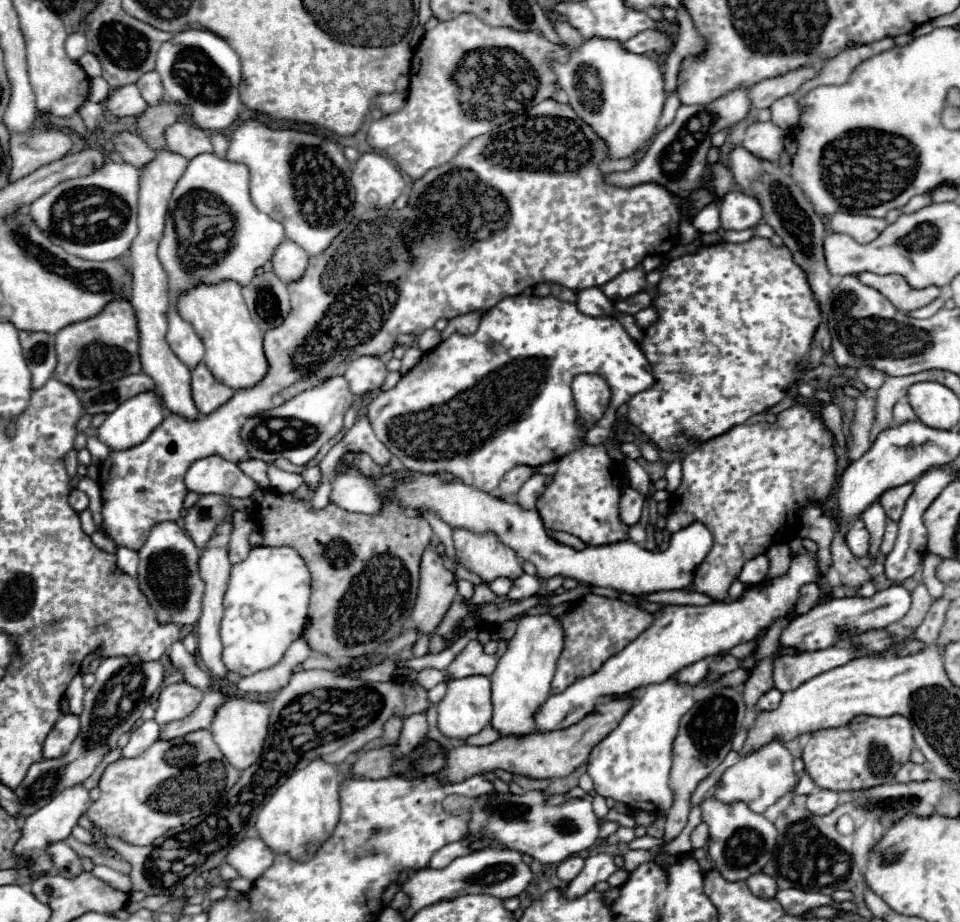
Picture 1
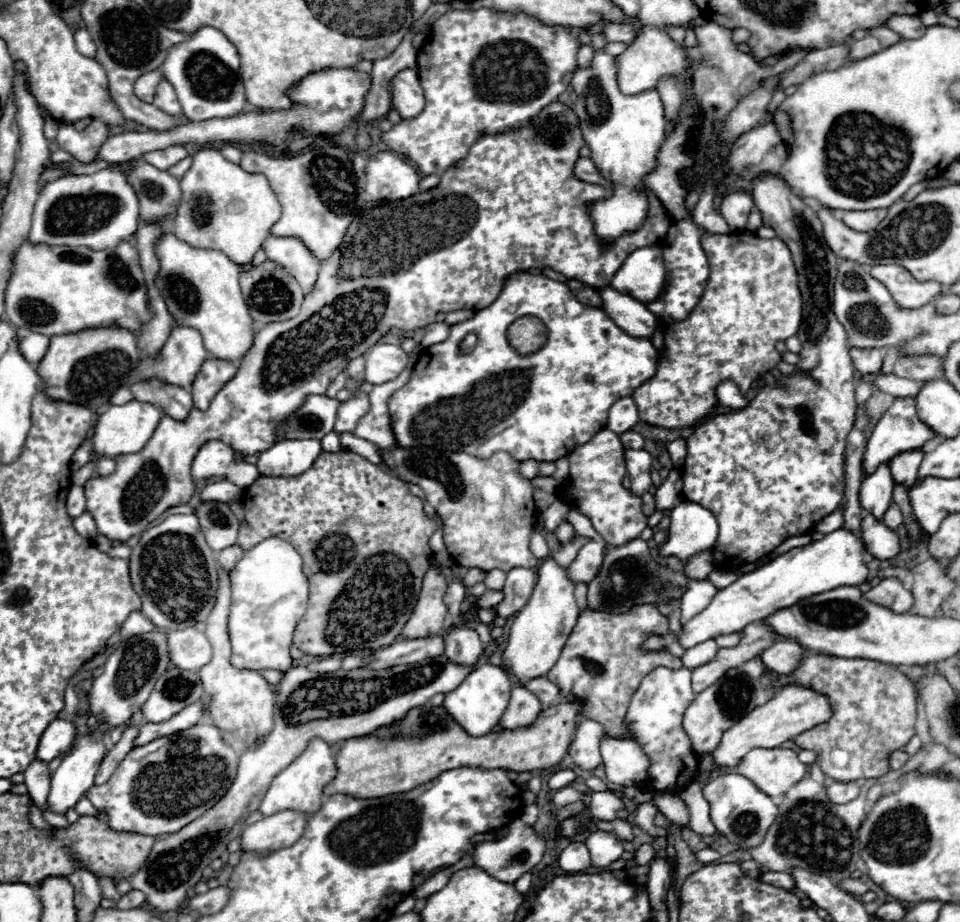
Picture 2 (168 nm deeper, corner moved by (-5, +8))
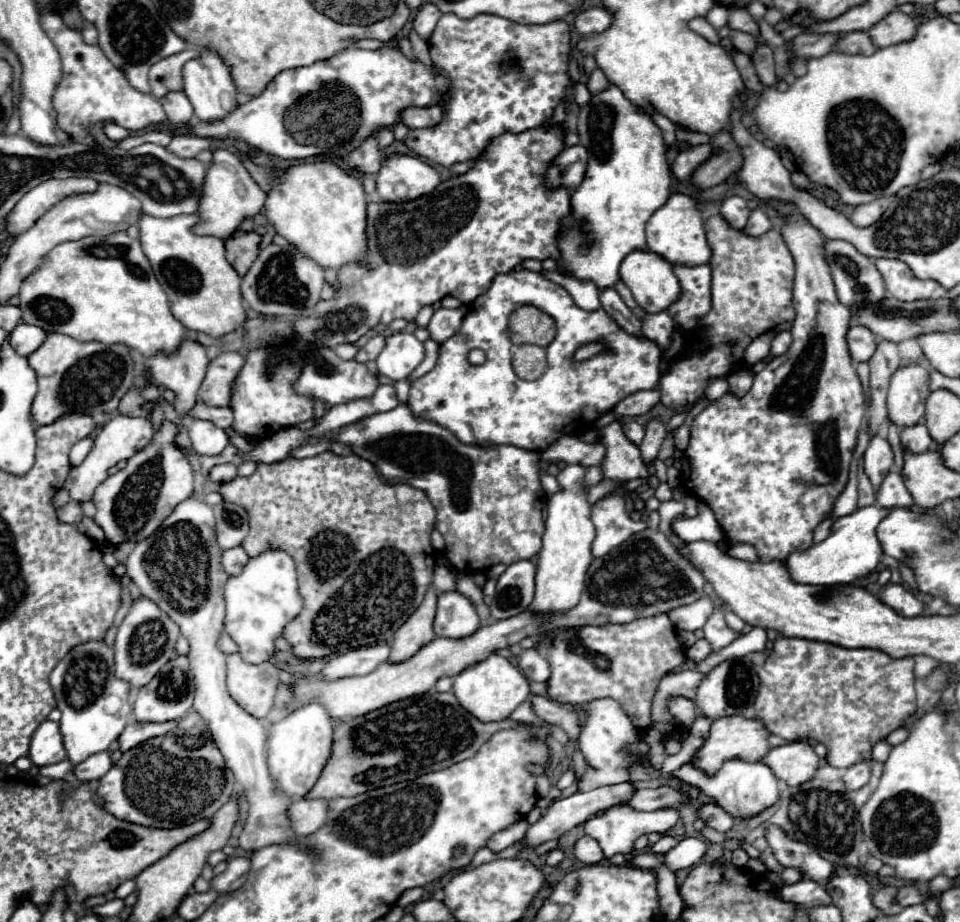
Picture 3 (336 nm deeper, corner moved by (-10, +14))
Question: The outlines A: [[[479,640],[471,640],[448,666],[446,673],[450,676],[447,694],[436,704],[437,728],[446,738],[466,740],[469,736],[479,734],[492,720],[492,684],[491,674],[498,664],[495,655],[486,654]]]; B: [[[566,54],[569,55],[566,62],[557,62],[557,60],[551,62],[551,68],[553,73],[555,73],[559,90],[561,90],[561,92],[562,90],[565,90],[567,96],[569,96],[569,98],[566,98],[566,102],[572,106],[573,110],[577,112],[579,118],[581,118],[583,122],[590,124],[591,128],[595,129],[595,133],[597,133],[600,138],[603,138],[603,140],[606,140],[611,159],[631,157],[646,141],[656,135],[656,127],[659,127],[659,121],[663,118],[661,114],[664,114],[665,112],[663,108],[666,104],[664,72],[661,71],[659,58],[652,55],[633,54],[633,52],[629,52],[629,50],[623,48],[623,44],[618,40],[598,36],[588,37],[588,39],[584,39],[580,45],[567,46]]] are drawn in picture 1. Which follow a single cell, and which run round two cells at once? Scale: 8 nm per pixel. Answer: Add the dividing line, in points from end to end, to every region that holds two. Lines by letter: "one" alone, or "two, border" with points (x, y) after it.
A: two, border (489, 677), (476, 674), (450, 679)
B: one

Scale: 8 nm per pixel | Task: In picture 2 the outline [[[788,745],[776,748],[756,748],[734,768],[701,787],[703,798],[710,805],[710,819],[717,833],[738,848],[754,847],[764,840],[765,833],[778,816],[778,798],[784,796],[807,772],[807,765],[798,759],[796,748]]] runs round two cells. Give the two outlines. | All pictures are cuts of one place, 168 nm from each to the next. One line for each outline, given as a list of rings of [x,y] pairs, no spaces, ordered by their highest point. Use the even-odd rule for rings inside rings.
[[[788,745],[776,748],[756,748],[749,752],[742,762],[725,773],[740,773],[752,780],[762,792],[778,800],[796,782],[800,782],[807,772],[807,765],[798,759],[796,748]]]
[[[724,773],[704,784],[701,792],[710,805],[710,819],[717,833],[722,834],[724,840],[728,838],[730,842],[736,842],[734,846],[738,848],[750,849],[759,845],[778,816],[778,800],[762,792],[752,780],[740,773]]]

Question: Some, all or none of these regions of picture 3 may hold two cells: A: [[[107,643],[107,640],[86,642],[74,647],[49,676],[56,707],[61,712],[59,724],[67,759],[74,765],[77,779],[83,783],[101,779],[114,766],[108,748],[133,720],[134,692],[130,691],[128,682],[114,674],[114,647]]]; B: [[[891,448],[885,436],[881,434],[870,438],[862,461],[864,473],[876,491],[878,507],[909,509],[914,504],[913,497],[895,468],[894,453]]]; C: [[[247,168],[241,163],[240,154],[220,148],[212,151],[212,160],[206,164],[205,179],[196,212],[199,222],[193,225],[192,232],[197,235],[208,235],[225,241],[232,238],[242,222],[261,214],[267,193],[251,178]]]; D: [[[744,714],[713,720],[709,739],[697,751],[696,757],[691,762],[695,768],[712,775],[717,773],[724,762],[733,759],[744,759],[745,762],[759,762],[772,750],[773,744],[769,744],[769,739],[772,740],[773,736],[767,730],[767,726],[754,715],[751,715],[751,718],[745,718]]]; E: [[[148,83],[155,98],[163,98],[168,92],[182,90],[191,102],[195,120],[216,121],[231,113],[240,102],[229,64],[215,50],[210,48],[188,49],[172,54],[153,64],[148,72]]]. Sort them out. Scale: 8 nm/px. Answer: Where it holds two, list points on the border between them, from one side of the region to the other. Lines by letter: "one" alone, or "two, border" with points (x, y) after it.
A: two, border (107, 749), (92, 753), (74, 765)
B: two, border (896, 469), (891, 470), (882, 479), (877, 491)
C: one
D: one
E: two, border (199, 48), (197, 55), (181, 68), (182, 89)

